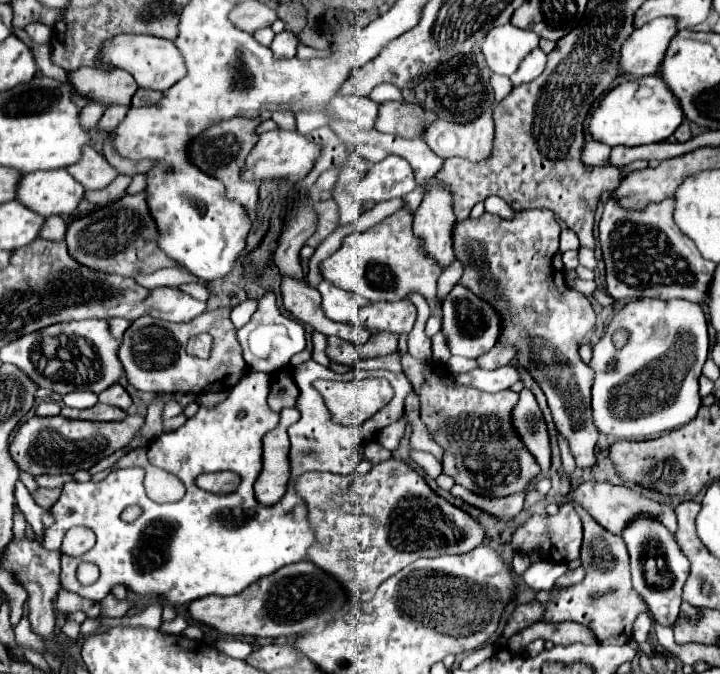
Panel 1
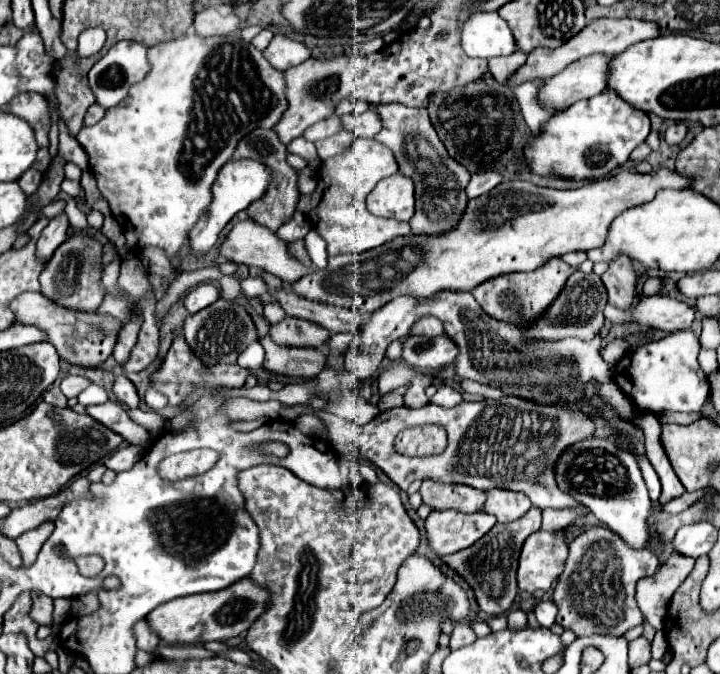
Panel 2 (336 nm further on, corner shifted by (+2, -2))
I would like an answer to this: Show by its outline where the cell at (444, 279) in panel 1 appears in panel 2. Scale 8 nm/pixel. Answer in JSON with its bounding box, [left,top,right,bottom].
[411,316,441,336]

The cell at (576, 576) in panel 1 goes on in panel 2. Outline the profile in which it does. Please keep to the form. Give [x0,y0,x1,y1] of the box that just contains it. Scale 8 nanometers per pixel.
[533,600,557,628]

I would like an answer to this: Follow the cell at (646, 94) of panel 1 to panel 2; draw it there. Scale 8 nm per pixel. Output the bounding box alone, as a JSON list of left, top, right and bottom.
[527,92,651,180]

